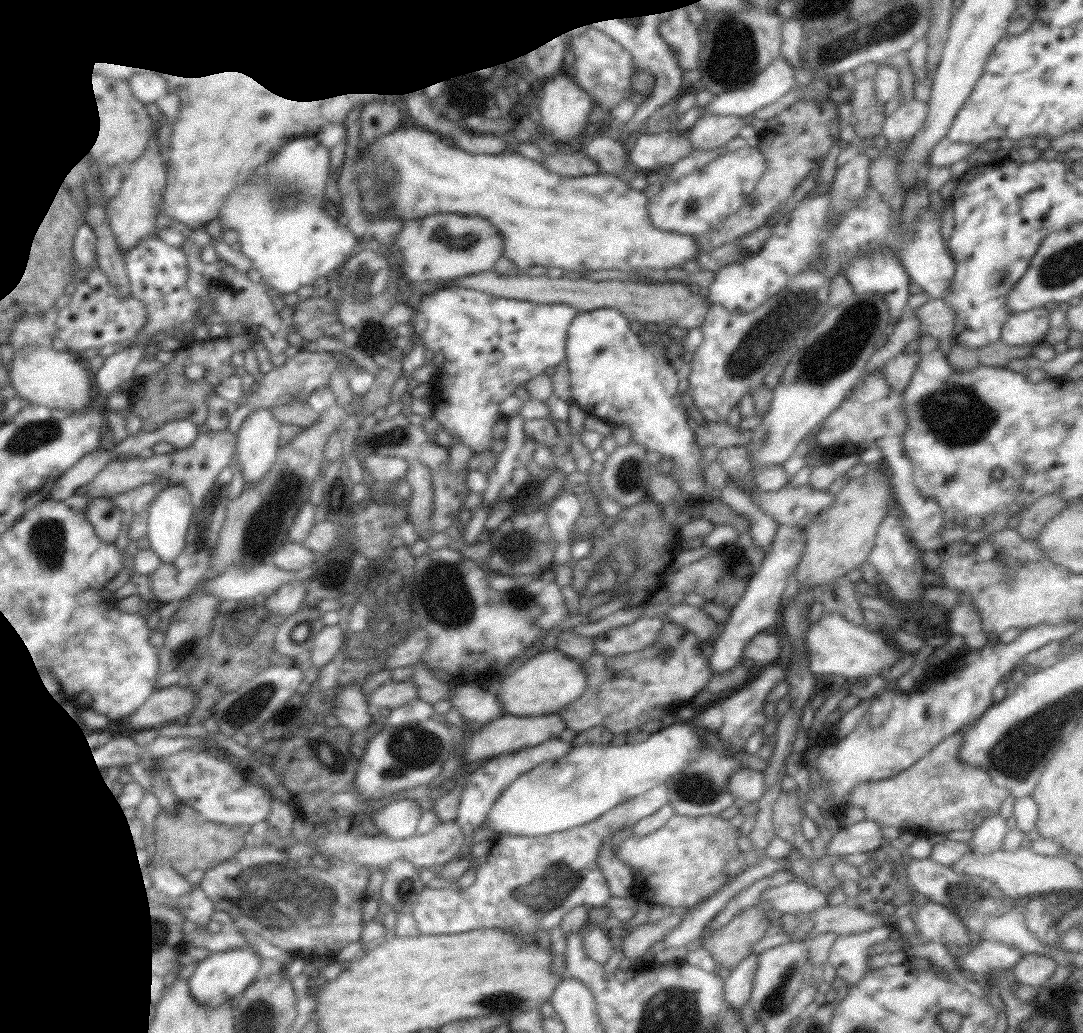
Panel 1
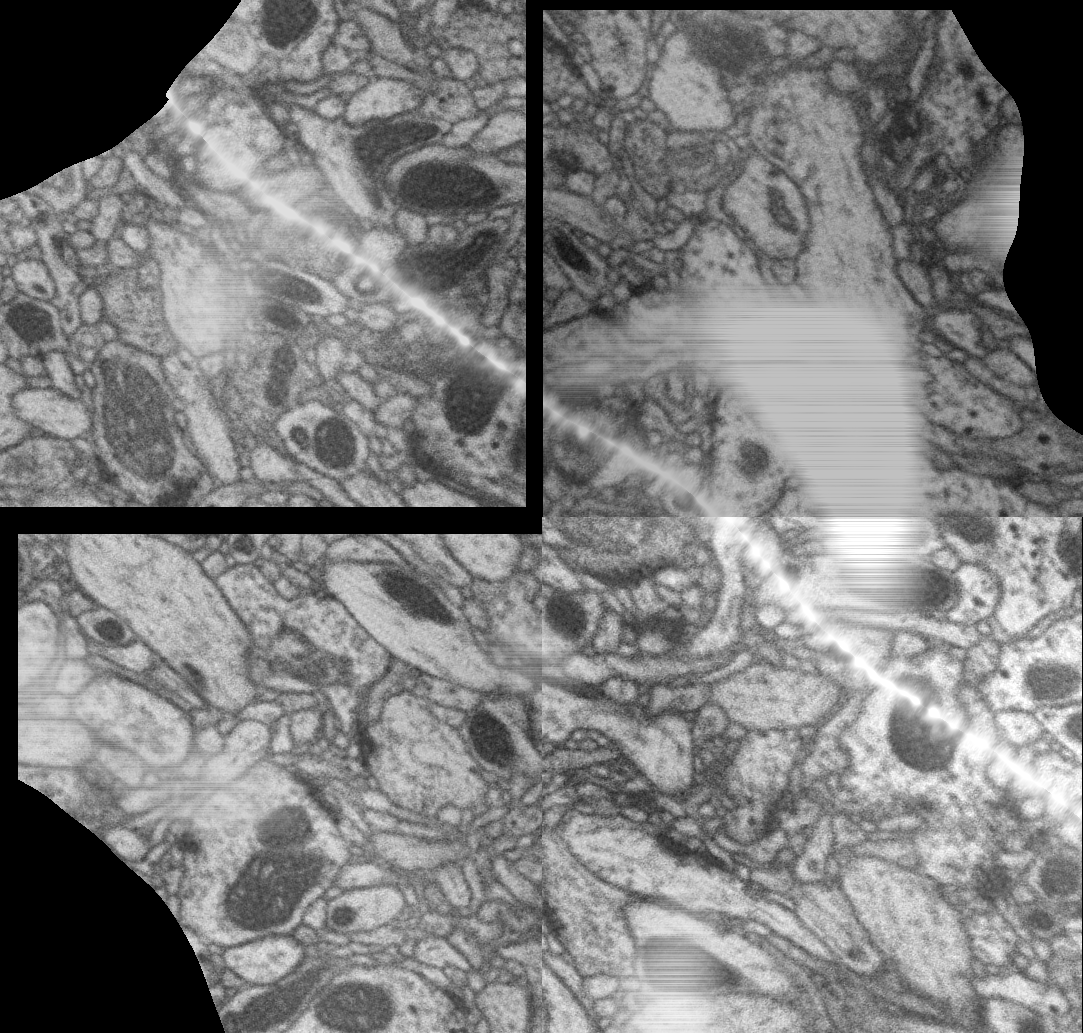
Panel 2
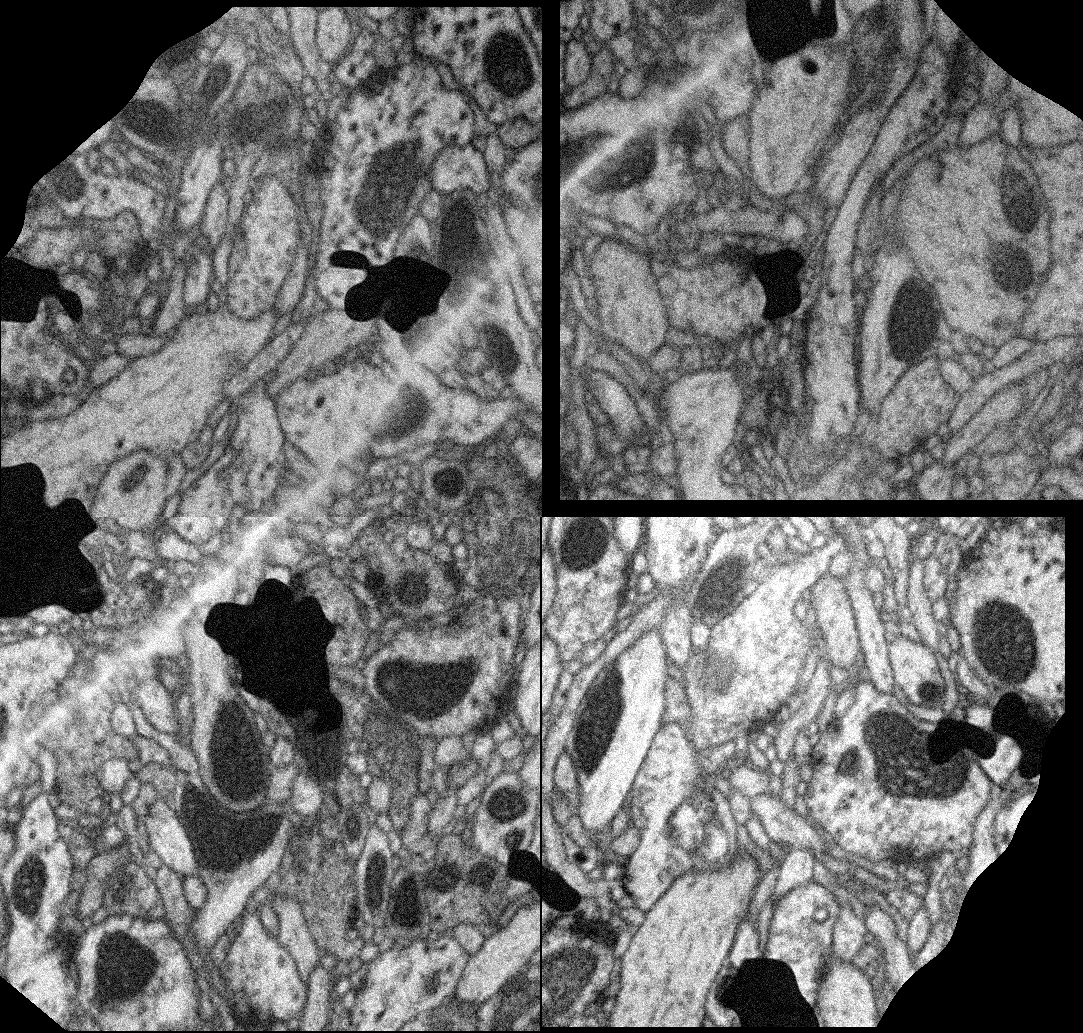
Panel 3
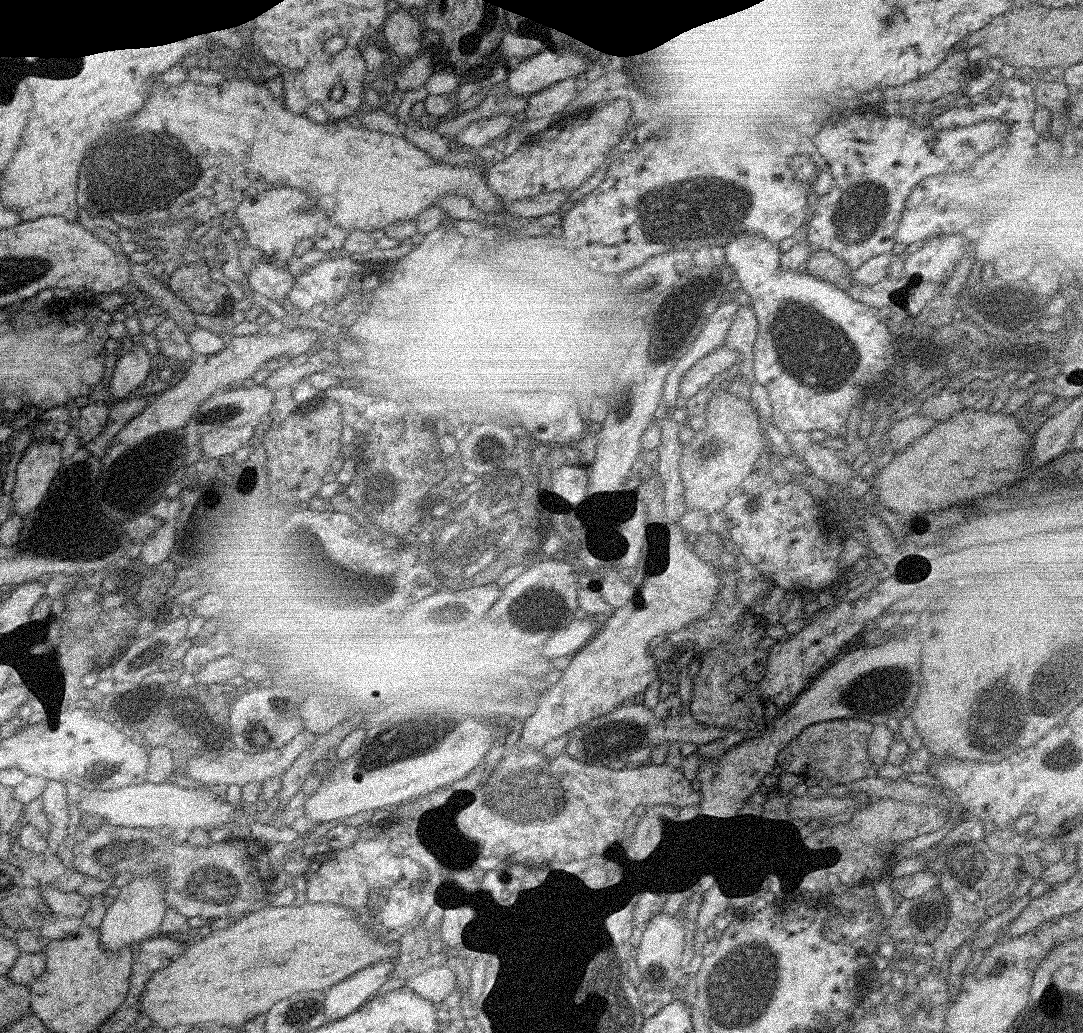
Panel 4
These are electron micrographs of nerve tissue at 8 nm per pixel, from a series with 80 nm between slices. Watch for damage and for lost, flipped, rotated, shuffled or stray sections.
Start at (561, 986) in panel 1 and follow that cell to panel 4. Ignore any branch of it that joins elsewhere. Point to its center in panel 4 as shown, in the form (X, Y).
(457, 926)

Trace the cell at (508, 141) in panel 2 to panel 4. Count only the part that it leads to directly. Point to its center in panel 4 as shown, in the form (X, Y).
(131, 370)

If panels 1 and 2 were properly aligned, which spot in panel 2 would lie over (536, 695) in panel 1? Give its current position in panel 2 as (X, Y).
(478, 548)

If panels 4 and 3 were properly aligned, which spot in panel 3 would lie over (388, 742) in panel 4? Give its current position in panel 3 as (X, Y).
(583, 743)

